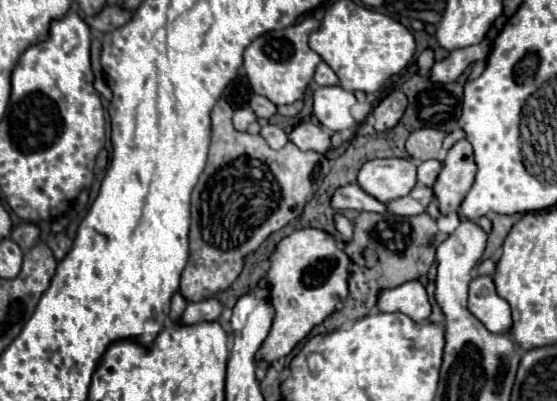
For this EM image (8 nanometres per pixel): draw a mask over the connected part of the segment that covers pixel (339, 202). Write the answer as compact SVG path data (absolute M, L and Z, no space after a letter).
M343 185L339 189L335 189L333 197L331 197L331 207L341 211L341 209L355 209L355 211L377 211L377 213L385 213L387 207L379 201L375 201L375 197L367 197L367 193L363 193L359 189L359 185Z

